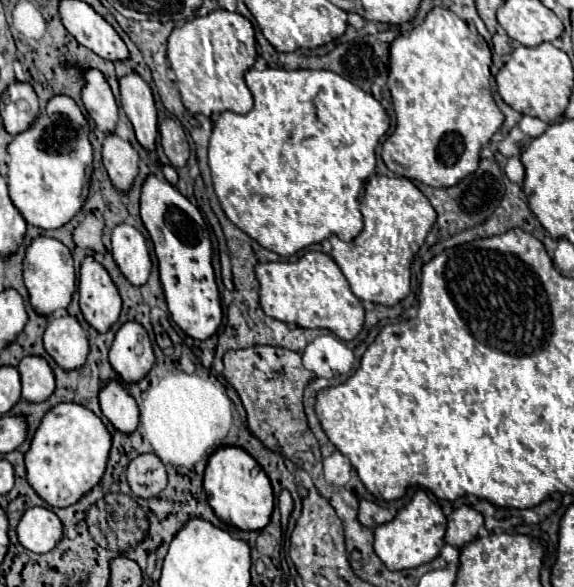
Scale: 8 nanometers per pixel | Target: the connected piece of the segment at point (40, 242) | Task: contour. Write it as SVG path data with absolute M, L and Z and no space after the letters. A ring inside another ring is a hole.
M47 236L35 238L27 248L23 260L23 278L29 292L29 302L39 316L51 316L55 312L67 310L71 296L75 292L75 270L73 270L71 252L67 250L65 244L61 244L55 238L47 238Z

